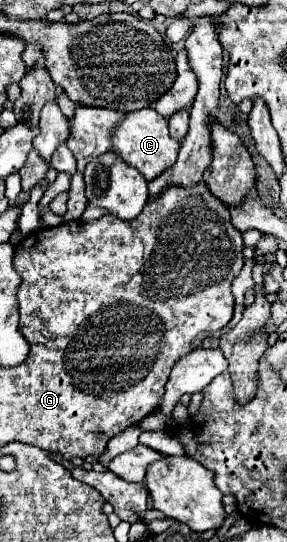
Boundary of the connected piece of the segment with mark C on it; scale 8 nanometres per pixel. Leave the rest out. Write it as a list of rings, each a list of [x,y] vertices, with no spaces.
[[[142,108],[136,112],[126,112],[122,122],[114,126],[112,130],[112,150],[130,166],[134,166],[148,182],[160,176],[164,170],[168,170],[176,158],[180,142],[170,138],[168,134],[168,122],[154,110],[154,108]]]

